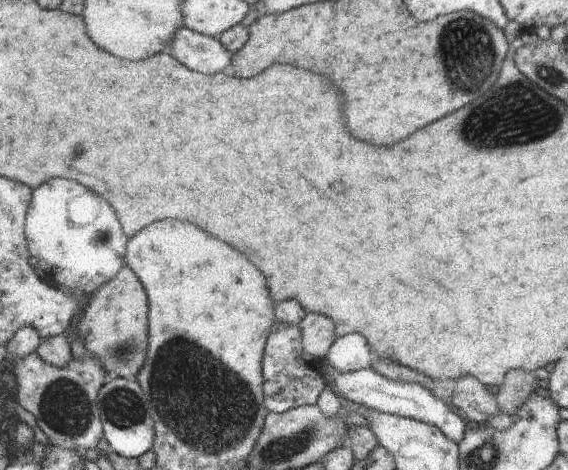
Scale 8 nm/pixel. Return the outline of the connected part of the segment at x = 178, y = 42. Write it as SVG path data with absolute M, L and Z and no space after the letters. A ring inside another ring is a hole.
M185 26L178 29L171 43L166 46L166 54L172 54L182 64L190 66L190 70L198 70L204 74L224 72L232 65L233 52L217 38L203 35Z

